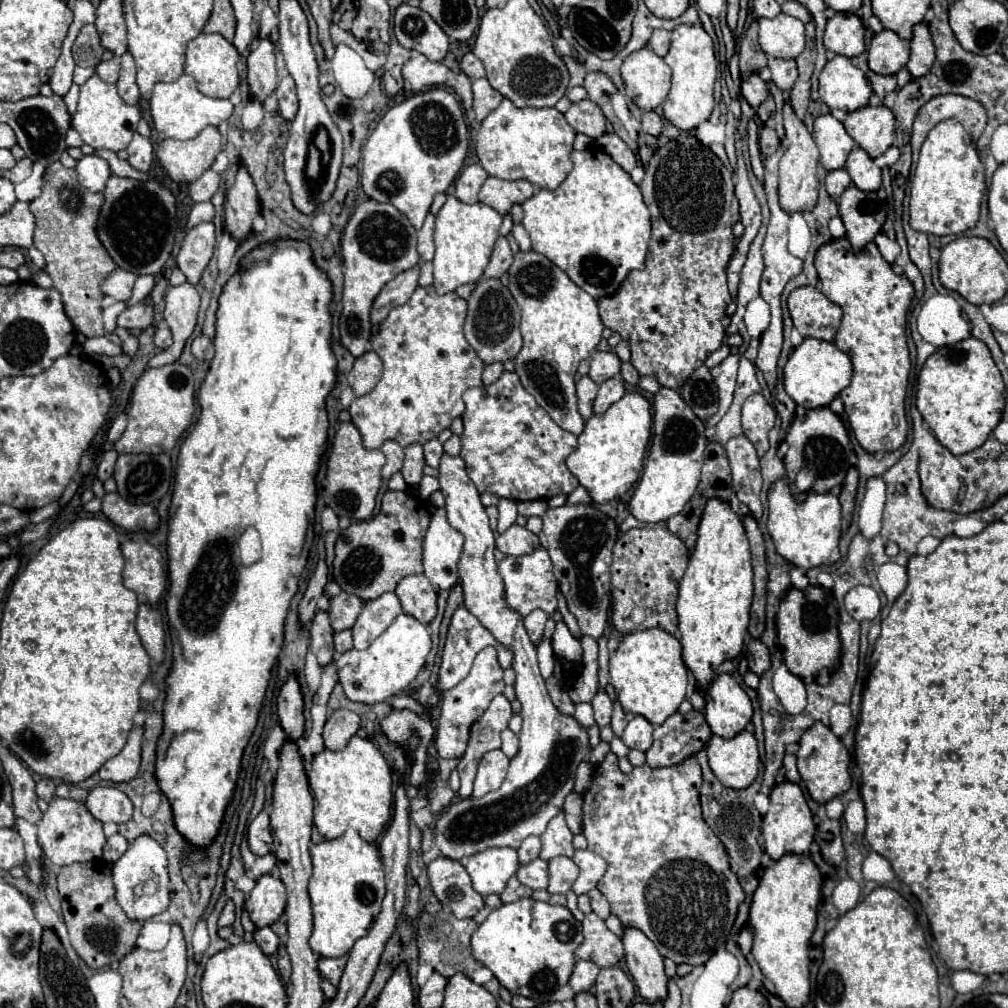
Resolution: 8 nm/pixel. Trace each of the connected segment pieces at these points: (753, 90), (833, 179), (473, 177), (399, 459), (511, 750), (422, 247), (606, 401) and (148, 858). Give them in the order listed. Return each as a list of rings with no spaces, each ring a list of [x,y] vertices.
[[[750,74],[750,76],[742,82],[740,92],[742,92],[742,96],[748,100],[748,104],[750,104],[752,108],[758,108],[758,106],[768,98],[768,94],[770,94],[766,82],[764,82],[758,74]]]
[[[842,168],[842,170],[832,170],[832,172],[828,172],[828,176],[826,176],[826,190],[828,190],[830,198],[836,200],[836,202],[838,202],[838,198],[842,196],[842,192],[844,192],[850,184],[852,184],[852,178],[850,178],[850,174],[848,174],[844,168]]]
[[[480,164],[466,166],[460,174],[460,178],[456,180],[456,194],[454,196],[464,204],[478,202],[478,192],[480,192],[486,178],[488,178],[488,174]]]
[[[388,440],[388,442],[384,442],[382,452],[386,456],[386,464],[382,466],[382,476],[388,480],[392,474],[400,472],[402,462],[404,462],[404,448],[398,442]]]
[[[504,730],[502,734],[502,748],[500,748],[508,758],[512,758],[518,752],[518,736],[512,730]]]
[[[428,214],[424,226],[418,230],[418,254],[422,260],[432,260],[434,256],[434,214]]]
[[[610,378],[604,384],[600,384],[598,396],[594,400],[594,414],[602,414],[608,410],[614,402],[618,402],[624,396],[624,384],[620,378]]]
[[[140,836],[128,846],[122,858],[114,864],[112,878],[116,886],[116,900],[122,906],[122,910],[128,914],[128,918],[132,920],[144,922],[148,918],[154,918],[156,914],[166,910],[166,906],[170,904],[166,854],[162,846],[150,836]]]

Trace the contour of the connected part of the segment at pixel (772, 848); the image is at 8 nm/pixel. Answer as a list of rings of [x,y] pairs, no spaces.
[[[782,782],[770,794],[770,810],[762,822],[764,850],[772,860],[782,858],[784,854],[808,854],[808,848],[814,840],[816,826],[812,822],[812,812],[798,784]]]

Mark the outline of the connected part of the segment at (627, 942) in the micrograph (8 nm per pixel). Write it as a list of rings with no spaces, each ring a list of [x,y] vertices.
[[[634,926],[624,928],[622,942],[626,950],[626,964],[638,992],[648,1002],[664,1000],[664,994],[668,994],[668,976],[664,974],[664,958],[654,942]]]

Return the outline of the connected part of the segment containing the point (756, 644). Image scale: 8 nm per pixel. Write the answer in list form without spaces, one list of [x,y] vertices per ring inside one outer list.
[[[750,640],[746,644],[746,660],[748,660],[748,668],[762,676],[766,670],[770,670],[770,652],[768,648],[760,642],[760,640]]]

